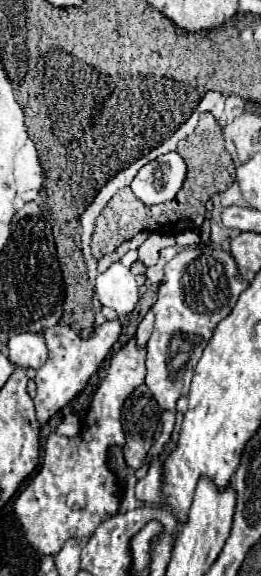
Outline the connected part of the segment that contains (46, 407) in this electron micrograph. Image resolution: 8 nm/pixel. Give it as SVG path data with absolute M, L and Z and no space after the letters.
M120 319L104 321L102 325L96 325L92 335L86 339L82 339L74 329L66 325L54 325L44 331L48 343L48 359L42 367L36 369L36 377L34 377L36 381L34 405L36 405L36 419L40 425L44 425L56 411L60 411L74 395L78 395L86 387L88 379L92 377L92 373L98 371L100 363L106 359L112 345L118 341L120 333L122 333Z

